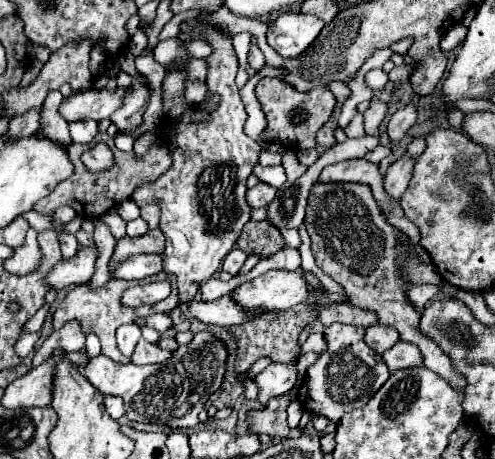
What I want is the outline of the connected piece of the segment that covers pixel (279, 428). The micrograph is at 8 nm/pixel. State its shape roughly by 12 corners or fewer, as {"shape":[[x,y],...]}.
{"shape":[[291,392],[271,398],[265,408],[249,410],[253,434],[287,438]]}

